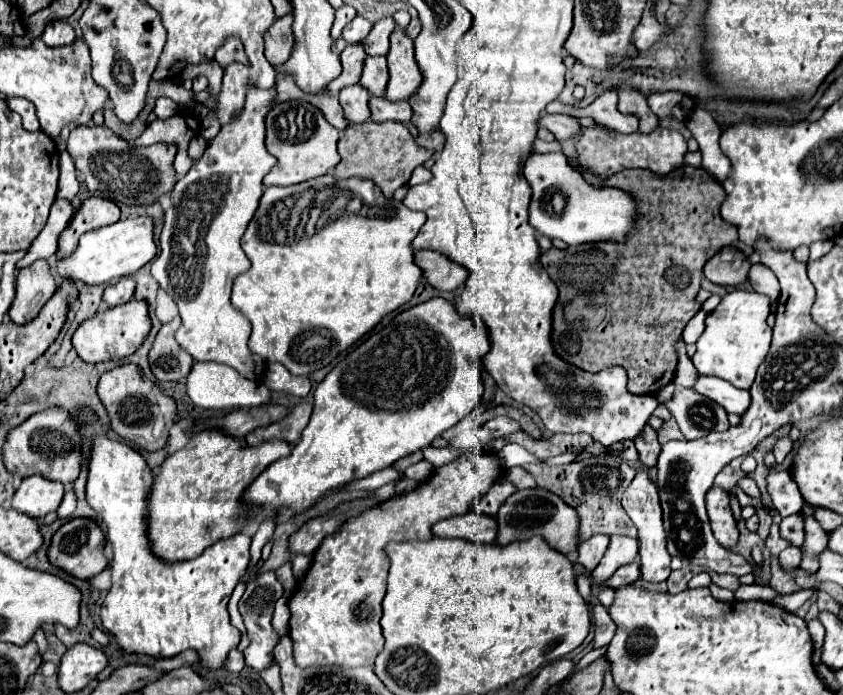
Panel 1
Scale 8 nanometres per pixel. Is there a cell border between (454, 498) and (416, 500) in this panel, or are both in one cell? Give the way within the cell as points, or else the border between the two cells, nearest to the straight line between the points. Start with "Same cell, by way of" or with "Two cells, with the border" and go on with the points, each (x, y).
Same cell, by way of (435, 500)

